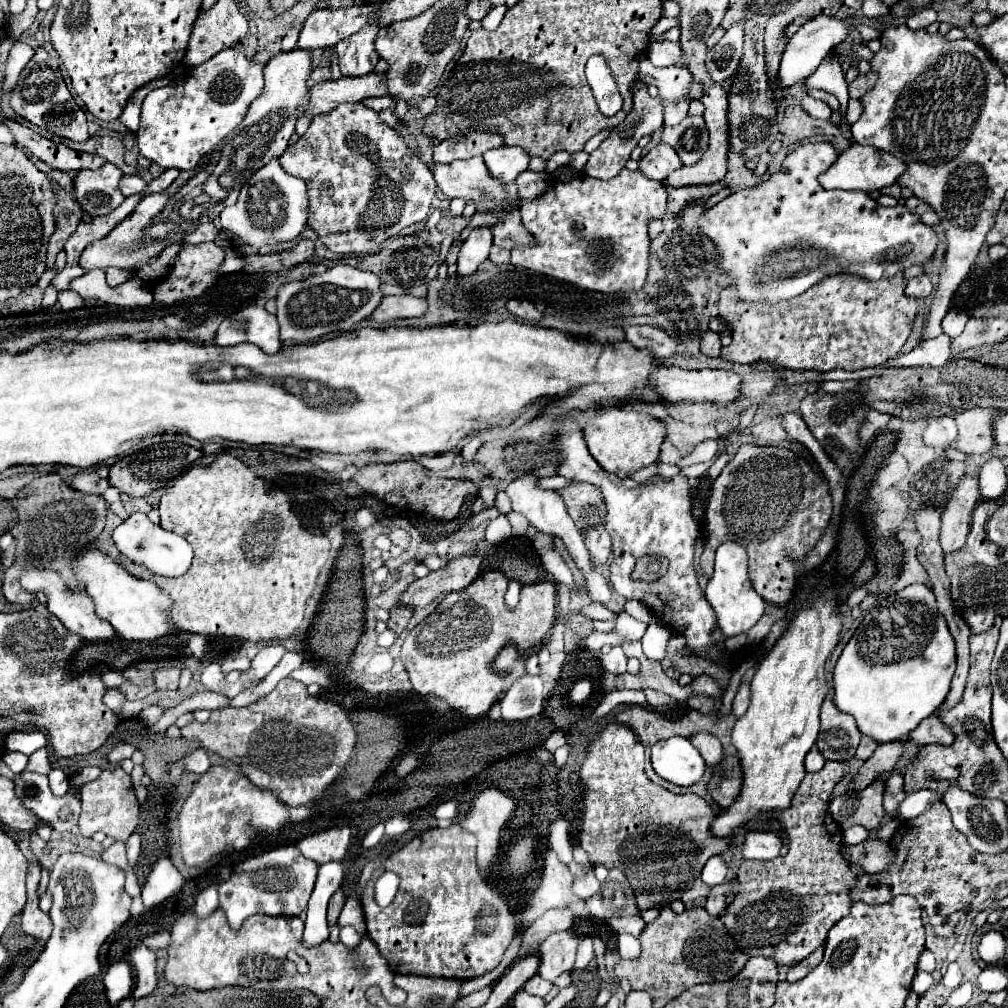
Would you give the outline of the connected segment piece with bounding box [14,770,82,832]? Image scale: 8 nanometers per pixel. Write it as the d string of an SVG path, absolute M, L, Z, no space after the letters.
M24 772L16 775L14 779L16 795L21 799L22 806L32 810L42 822L48 822L54 830L58 832L70 832L76 824L78 824L78 816L80 816L80 798L72 796L72 794L64 794L62 798L54 796L50 786L48 786L48 776L38 774L36 772Z

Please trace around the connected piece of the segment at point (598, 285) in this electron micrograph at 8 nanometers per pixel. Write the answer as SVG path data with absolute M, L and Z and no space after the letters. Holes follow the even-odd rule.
M622 168L620 174L612 180L594 180L590 176L578 176L572 182L554 182L548 186L546 194L538 200L522 200L520 214L524 226L538 240L536 246L518 246L512 250L512 264L546 274L560 282L572 284L580 290L616 294L616 292L634 292L640 290L648 274L648 222L652 218L662 218L666 212L666 186L662 182L644 176L640 170L632 172ZM578 222L578 232L574 224Z

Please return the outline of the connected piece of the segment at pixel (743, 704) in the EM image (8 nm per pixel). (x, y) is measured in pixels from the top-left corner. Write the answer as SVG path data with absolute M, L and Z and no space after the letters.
M740 684L736 696L734 696L734 704L732 704L732 714L736 718L740 718L746 708L748 708L748 702L750 702L750 686L748 684Z

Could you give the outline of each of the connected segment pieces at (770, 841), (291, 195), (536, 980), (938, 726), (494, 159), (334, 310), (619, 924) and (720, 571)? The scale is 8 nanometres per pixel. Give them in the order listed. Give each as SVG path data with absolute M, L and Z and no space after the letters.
M748 832L742 844L742 856L752 860L774 860L780 854L782 840L774 832Z
M274 158L264 168L260 168L240 190L238 202L224 208L220 214L220 224L232 236L250 244L254 250L262 246L278 246L300 236L308 222L308 194L304 180L290 176L282 170L280 162Z
M534 974L534 976L524 984L524 990L526 990L528 994L534 994L534 996L546 996L546 994L550 992L550 988L552 988L552 982L542 980L538 974Z
M930 716L930 718L926 718L926 722L922 722L922 726L918 726L918 730L914 730L914 734L908 734L908 742L916 744L916 746L952 744L954 734L936 716Z
M520 146L494 148L488 150L484 158L490 174L496 174L496 178L502 178L506 184L514 182L516 176L522 174L530 162L530 154Z
M336 264L324 274L310 276L300 282L288 282L278 290L278 324L280 340L288 344L306 344L332 332L352 330L354 324L366 320L382 300L380 278L374 272Z
M626 916L626 918L608 918L608 920L602 920L604 924L612 926L612 930L616 934L632 934L632 936L638 936L642 932L642 928L646 926L644 920L640 916Z
M724 542L716 550L716 566L714 574L706 586L706 600L710 602L718 628L726 638L748 632L764 614L766 602L756 594L752 582L748 578L748 552L736 542Z

